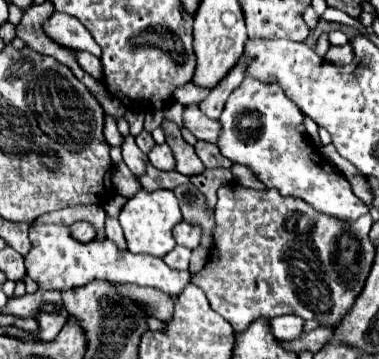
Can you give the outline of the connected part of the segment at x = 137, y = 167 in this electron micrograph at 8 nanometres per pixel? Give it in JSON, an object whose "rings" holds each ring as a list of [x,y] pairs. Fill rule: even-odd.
{"rings":[[[132,135],[124,137],[124,143],[122,143],[122,159],[124,159],[124,163],[128,165],[128,169],[134,175],[144,173],[144,167],[146,167],[148,157],[138,149],[138,145],[136,145],[136,141],[134,141]]]}

